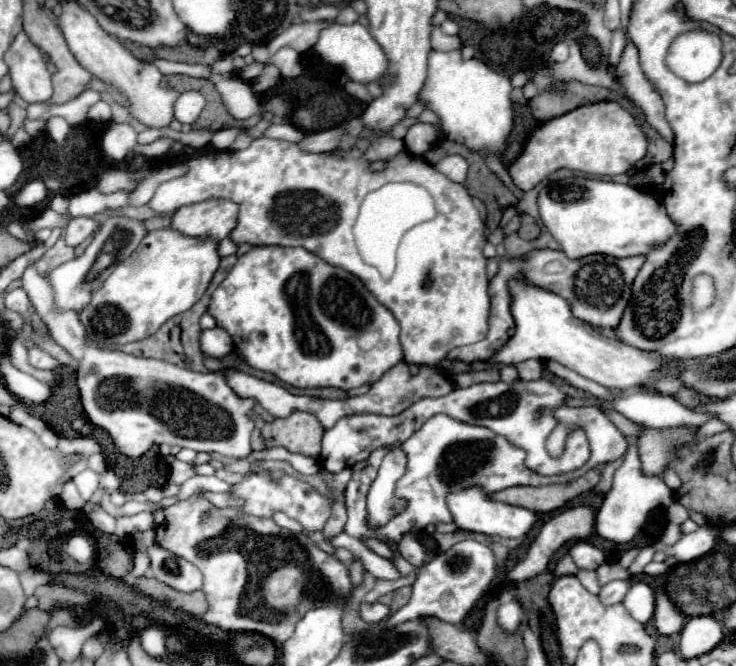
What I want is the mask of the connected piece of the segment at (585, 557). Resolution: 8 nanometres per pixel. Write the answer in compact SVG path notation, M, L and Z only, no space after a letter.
M580 540L576 542L572 548L570 548L570 556L574 558L574 564L578 568L584 568L584 570L596 570L600 564L604 564L606 556L602 550L598 550L596 546Z

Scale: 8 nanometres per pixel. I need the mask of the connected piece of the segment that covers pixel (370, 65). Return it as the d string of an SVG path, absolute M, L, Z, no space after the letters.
M358 22L354 24L328 24L326 28L320 30L320 36L316 40L316 44L312 46L312 52L326 64L330 66L338 66L344 70L344 74L360 84L368 84L368 82L388 82L394 80L390 76L386 76L388 70L388 58L382 50L382 46L372 38L370 30Z

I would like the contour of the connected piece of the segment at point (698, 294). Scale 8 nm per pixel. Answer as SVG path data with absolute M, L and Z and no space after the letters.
M700 276L694 282L694 290L692 290L692 308L694 310L704 310L714 302L714 284L712 278L708 276Z

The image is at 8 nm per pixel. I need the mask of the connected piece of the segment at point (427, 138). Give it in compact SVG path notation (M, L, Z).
M414 124L404 138L406 150L416 156L426 154L434 142L436 142L436 130L430 124Z

